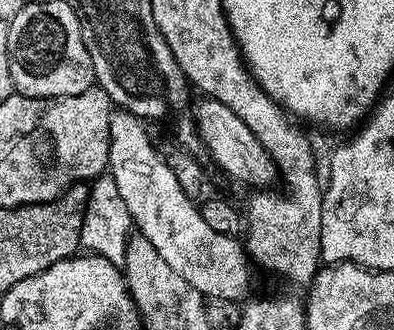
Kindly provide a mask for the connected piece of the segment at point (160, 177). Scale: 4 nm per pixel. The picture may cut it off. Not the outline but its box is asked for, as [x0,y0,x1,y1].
[108,111,250,302]

